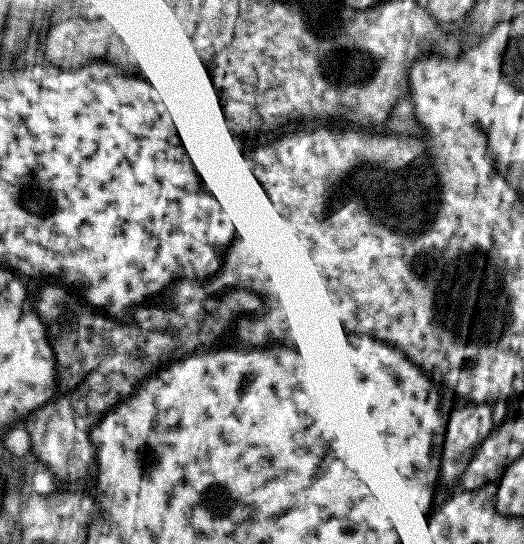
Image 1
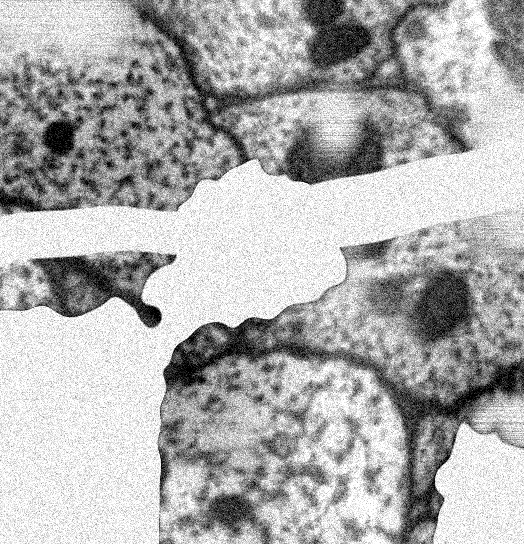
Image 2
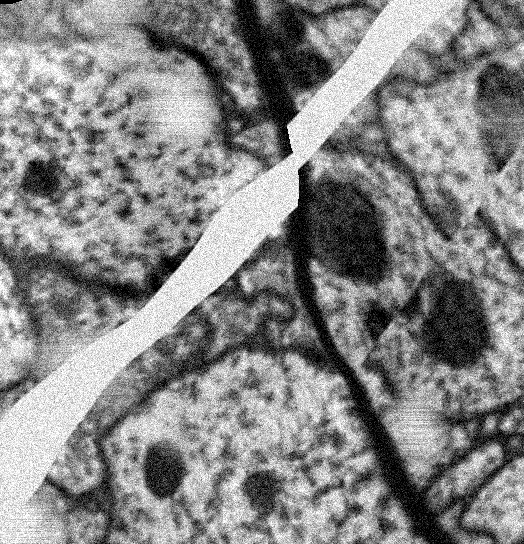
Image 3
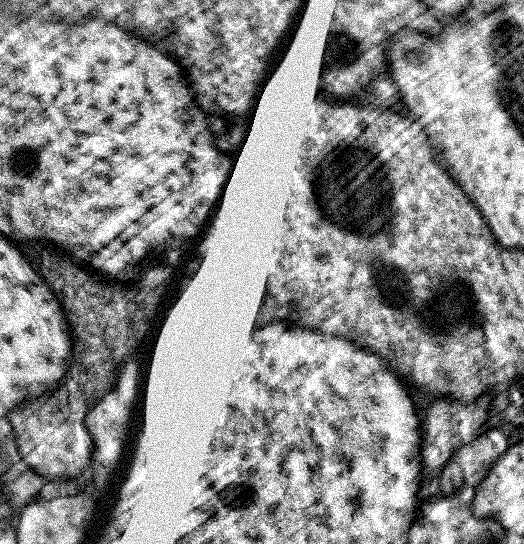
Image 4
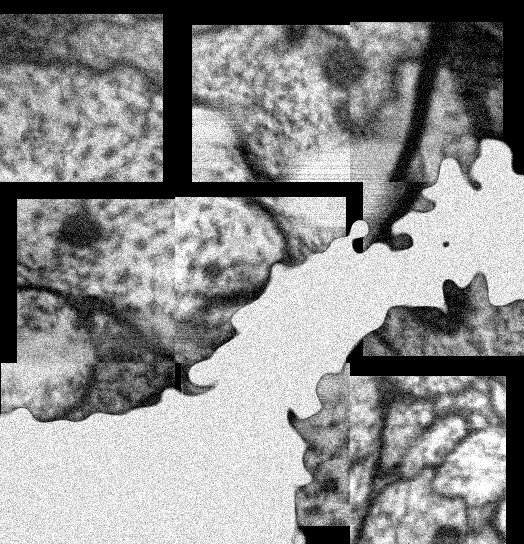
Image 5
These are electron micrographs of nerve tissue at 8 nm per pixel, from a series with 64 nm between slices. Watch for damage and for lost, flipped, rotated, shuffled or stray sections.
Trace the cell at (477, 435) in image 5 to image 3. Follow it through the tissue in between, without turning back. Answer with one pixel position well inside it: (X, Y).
(517, 501)

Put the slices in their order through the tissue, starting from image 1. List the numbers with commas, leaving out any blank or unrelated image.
1, 5, 3, 2, 4

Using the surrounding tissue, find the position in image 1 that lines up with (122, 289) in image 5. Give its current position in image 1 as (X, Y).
(71, 259)

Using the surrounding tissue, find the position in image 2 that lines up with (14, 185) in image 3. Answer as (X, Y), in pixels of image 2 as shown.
(39, 147)

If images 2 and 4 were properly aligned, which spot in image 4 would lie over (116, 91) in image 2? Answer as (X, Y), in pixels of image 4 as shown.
(97, 115)

